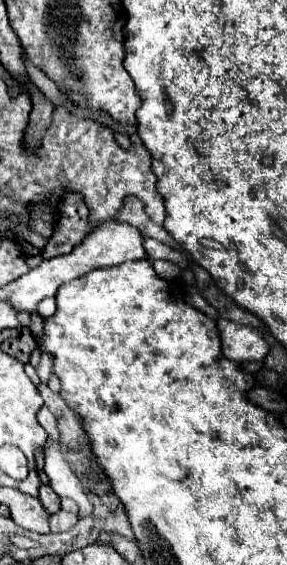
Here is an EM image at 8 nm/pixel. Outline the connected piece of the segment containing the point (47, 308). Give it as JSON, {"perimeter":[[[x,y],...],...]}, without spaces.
{"perimeter":[[[45,298],[45,300],[41,300],[41,302],[37,304],[37,312],[39,312],[43,318],[53,316],[55,310],[57,310],[57,306],[55,306],[55,298]]]}

